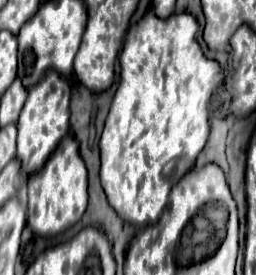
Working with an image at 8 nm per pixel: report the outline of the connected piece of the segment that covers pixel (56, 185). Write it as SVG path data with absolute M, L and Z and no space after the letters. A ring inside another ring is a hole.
M68 135L54 149L44 167L28 177L28 227L42 237L62 233L72 227L84 213L88 203L88 173L78 153L78 141Z

